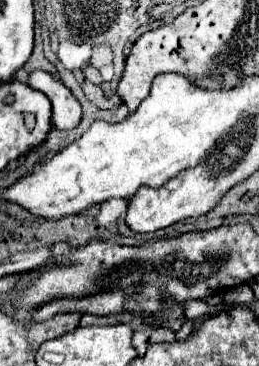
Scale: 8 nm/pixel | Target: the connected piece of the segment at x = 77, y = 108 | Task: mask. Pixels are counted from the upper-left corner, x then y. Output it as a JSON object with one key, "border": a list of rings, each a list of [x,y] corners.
{"border":[[[32,71],[28,75],[28,85],[40,93],[44,93],[52,103],[52,125],[54,129],[74,129],[82,119],[82,105],[70,93],[70,89],[54,79],[54,75],[46,71]]]}

